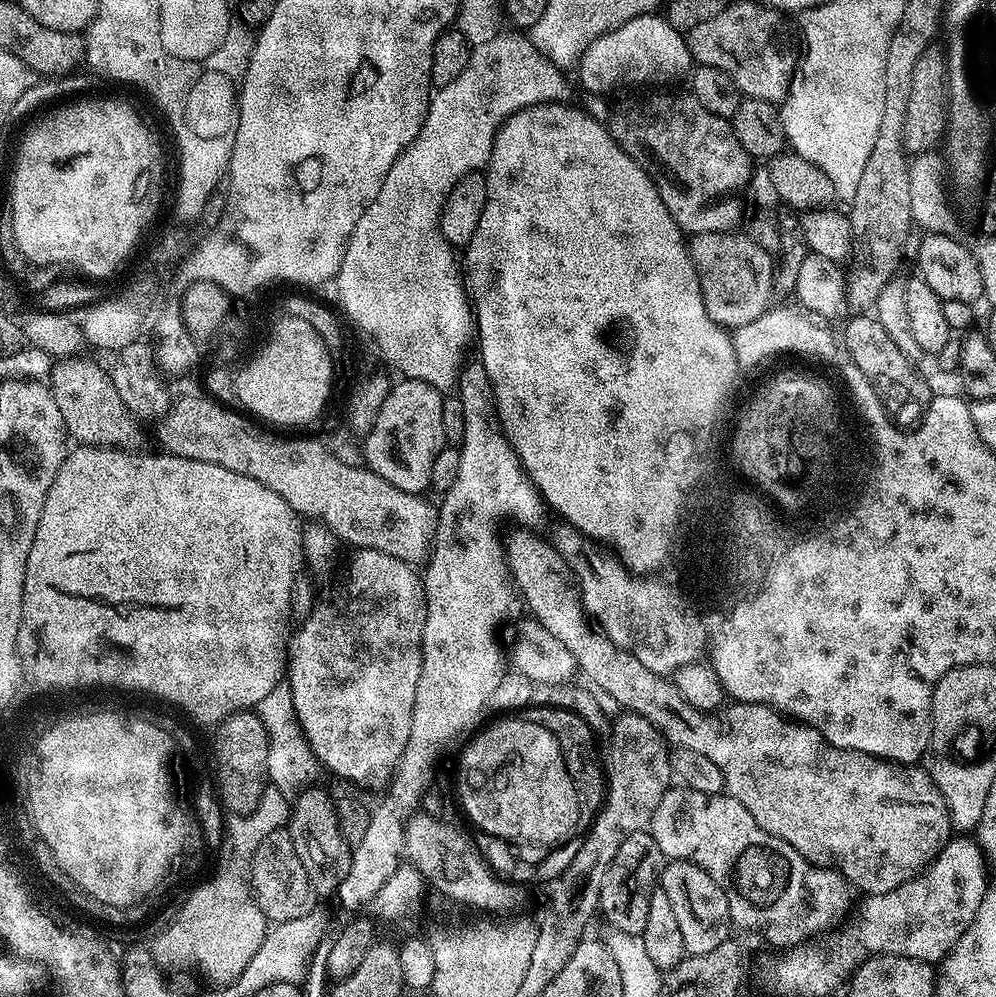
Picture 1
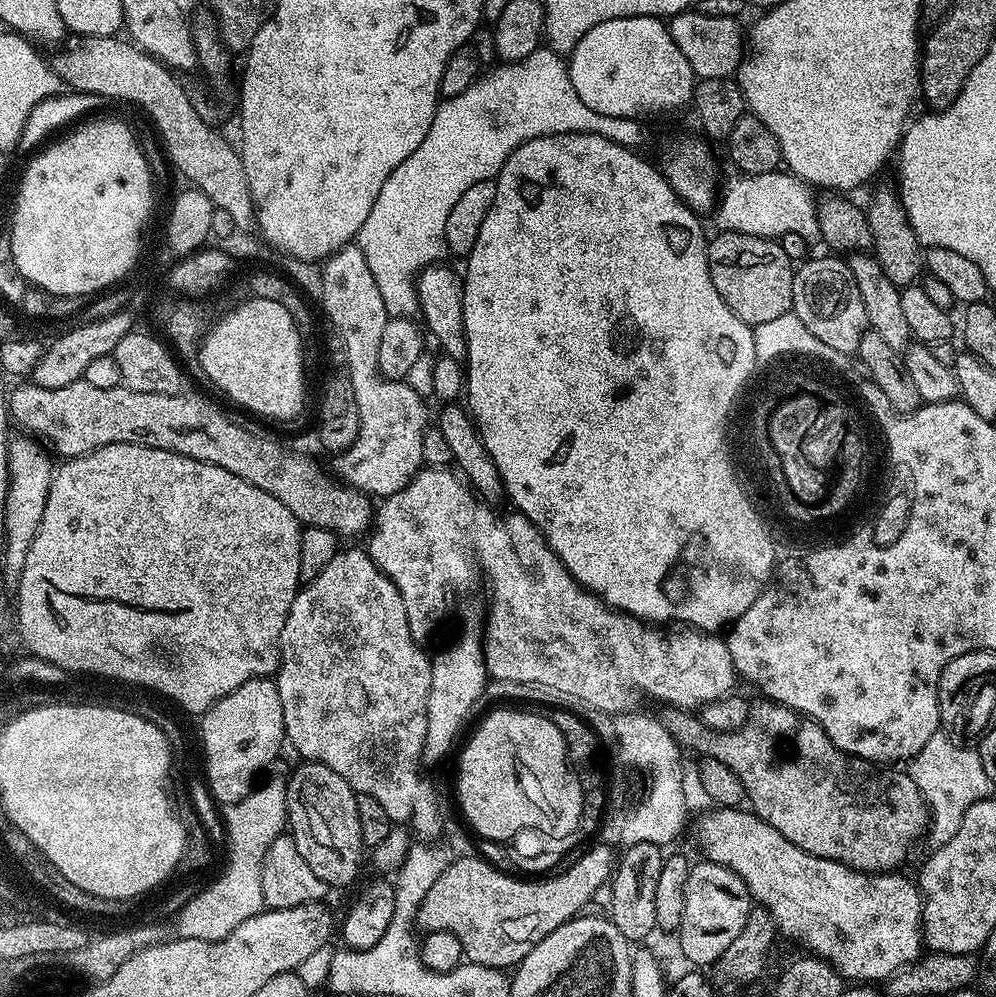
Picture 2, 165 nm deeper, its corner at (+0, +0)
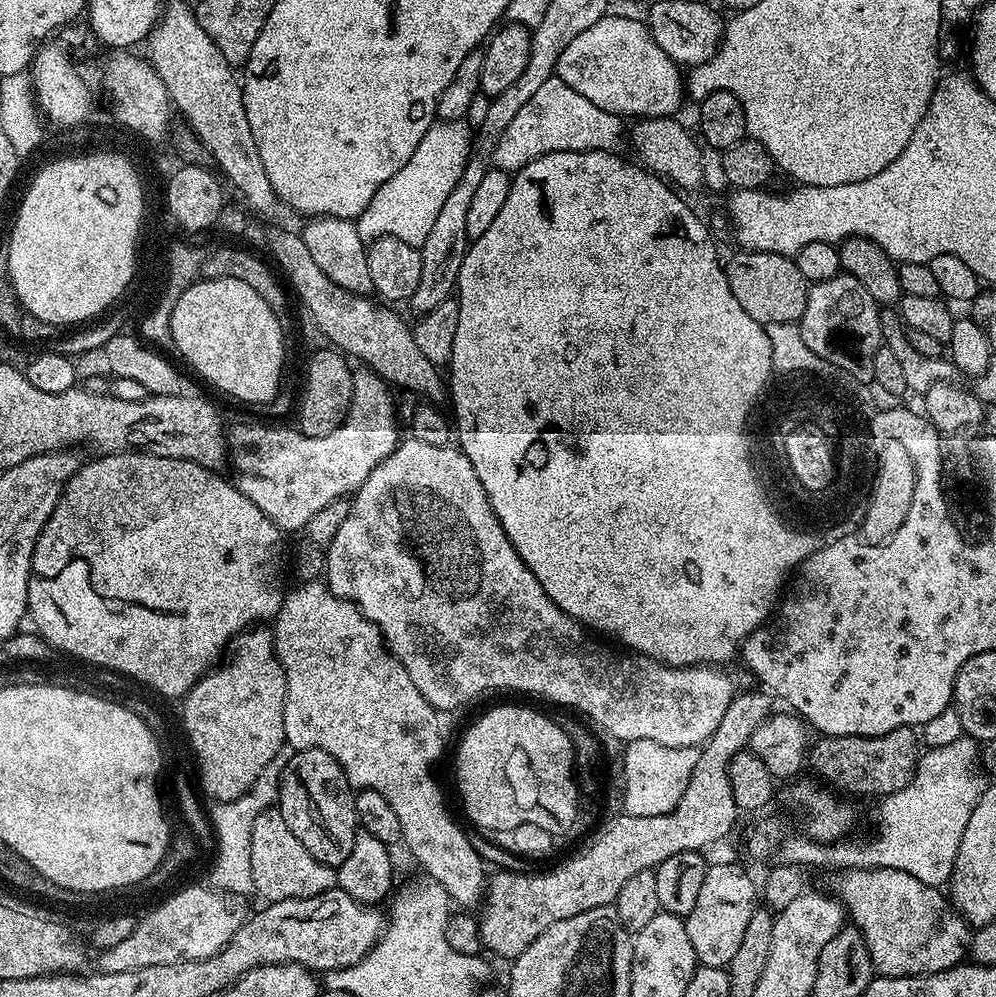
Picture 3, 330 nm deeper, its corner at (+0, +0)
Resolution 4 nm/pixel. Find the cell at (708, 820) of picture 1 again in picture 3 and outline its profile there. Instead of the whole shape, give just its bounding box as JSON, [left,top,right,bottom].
[831,868,973,976]

